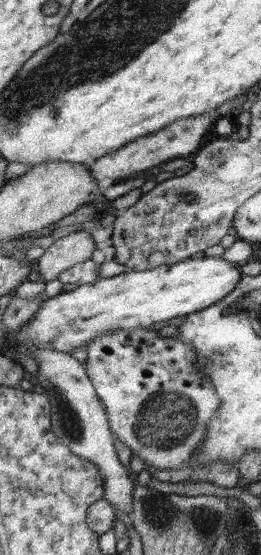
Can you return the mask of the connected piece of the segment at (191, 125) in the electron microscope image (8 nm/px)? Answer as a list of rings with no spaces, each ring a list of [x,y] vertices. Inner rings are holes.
[[[227,106],[217,107],[212,111],[205,112],[199,116],[192,116],[188,119],[176,120],[163,131],[156,132],[153,135],[143,136],[134,140],[132,143],[126,144],[119,151],[110,152],[108,155],[102,156],[89,164],[92,176],[96,177],[96,182],[101,182],[103,178],[113,178],[118,181],[119,178],[147,170],[151,166],[159,166],[161,162],[171,160],[171,158],[189,158],[191,152],[195,152],[195,148],[201,144],[201,138],[205,134],[205,124],[207,128],[211,126],[215,114],[219,116],[219,111],[226,112]]]

